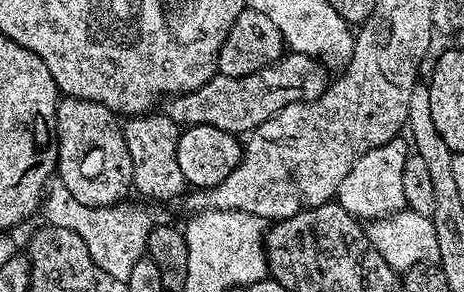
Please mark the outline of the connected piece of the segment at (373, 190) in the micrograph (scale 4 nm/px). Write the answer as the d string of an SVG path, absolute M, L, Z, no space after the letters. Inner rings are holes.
M399 137L363 154L354 168L346 172L346 180L342 180L338 188L336 198L340 206L346 208L346 212L353 214L357 220L385 219L405 209L402 172L406 169L409 153L409 143Z

